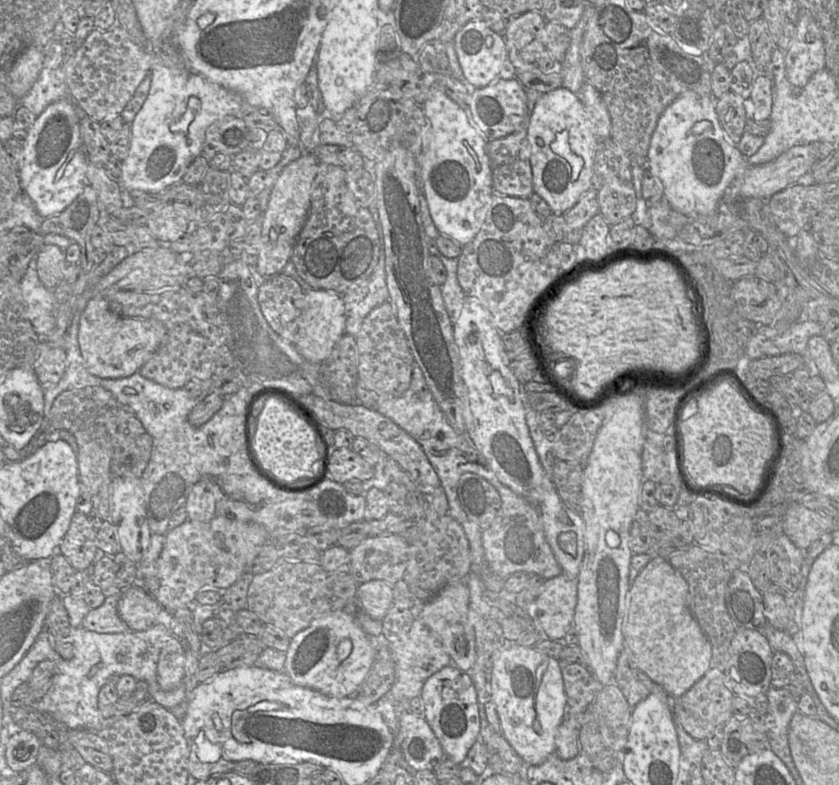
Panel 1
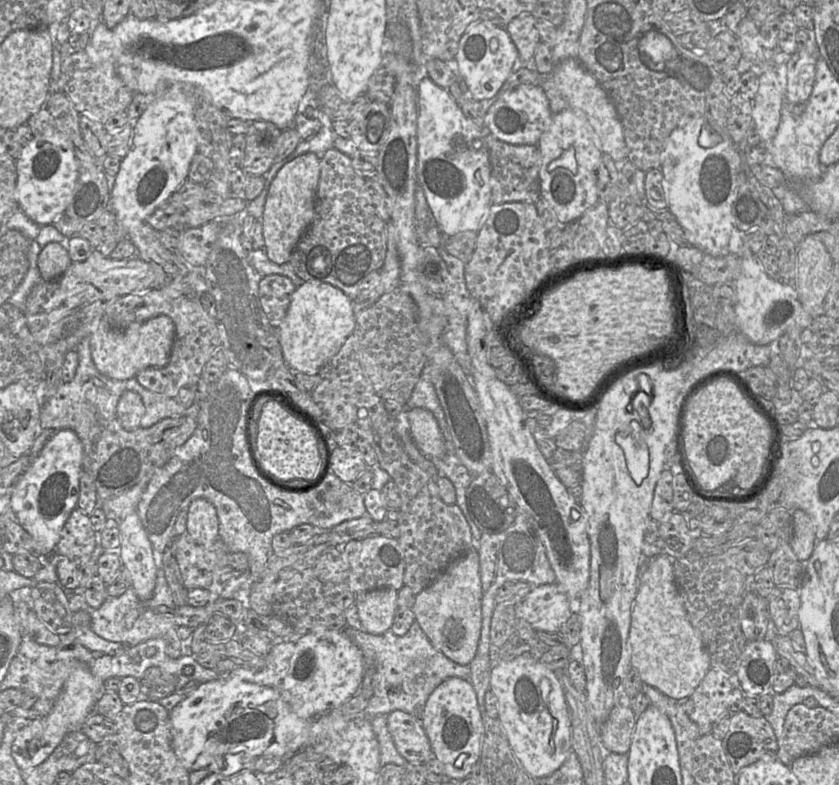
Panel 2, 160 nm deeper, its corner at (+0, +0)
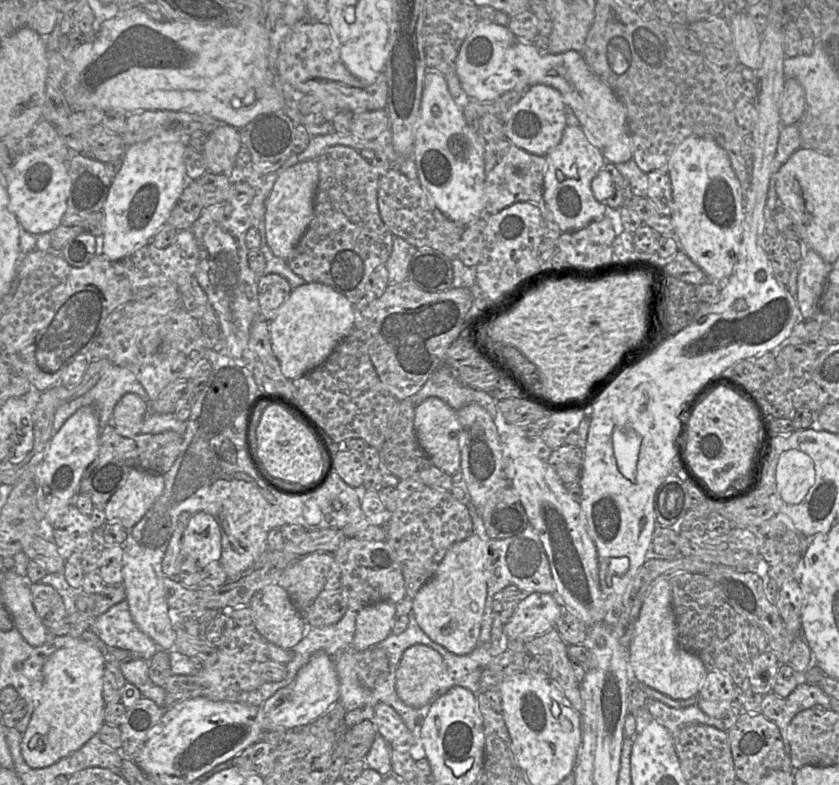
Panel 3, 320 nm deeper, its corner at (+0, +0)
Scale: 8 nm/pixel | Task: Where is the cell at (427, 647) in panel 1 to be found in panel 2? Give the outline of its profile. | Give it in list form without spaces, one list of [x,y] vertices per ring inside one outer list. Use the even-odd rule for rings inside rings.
[[[414,621],[406,634],[403,636],[395,635],[391,630],[383,634],[375,635],[366,631],[356,630],[351,627],[342,629],[344,634],[359,647],[365,659],[365,668],[367,661],[370,661],[370,666],[374,668],[374,675],[372,679],[373,695],[369,699],[367,708],[363,716],[372,719],[378,715],[388,715],[395,710],[401,710],[417,717],[424,711],[425,704],[430,694],[446,679],[450,677],[458,677],[470,680],[470,665],[460,665],[449,658],[442,652],[436,649],[417,621]]]

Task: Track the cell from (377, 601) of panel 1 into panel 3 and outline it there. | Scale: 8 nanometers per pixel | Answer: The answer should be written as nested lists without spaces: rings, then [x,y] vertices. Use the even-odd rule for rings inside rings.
[[[382,601],[364,606],[357,612],[352,648],[364,652],[379,645],[391,633],[396,604]]]

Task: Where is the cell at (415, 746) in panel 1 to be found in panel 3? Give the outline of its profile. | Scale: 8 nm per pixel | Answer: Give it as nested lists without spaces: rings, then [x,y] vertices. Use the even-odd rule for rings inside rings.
[[[378,703],[375,707],[373,723],[377,733],[387,741],[392,749],[410,752],[415,761],[426,757],[423,748],[417,746],[414,733],[407,728],[393,707]]]

